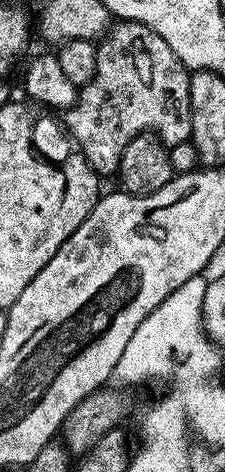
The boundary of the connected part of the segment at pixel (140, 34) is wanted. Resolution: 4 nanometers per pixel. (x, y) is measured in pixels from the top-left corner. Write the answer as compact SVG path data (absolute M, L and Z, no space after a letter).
M122 20L113 23L109 27L106 35L96 44L96 73L90 83L83 85L79 89L79 96L74 105L63 113L62 124L67 131L68 136L74 141L75 147L83 152L88 165L95 170L97 176L107 178L108 175L119 173L120 163L122 162L123 152L126 146L134 138L144 133L155 134L160 143L165 146L171 146L176 143L186 143L190 140L192 134L192 111L190 110L190 86L188 85L189 69L184 67L183 62L174 54L174 50L170 50L170 46L166 46L166 42L162 42L162 38L158 38L158 34L154 34L154 30L150 30L146 26L142 26L133 20Z

